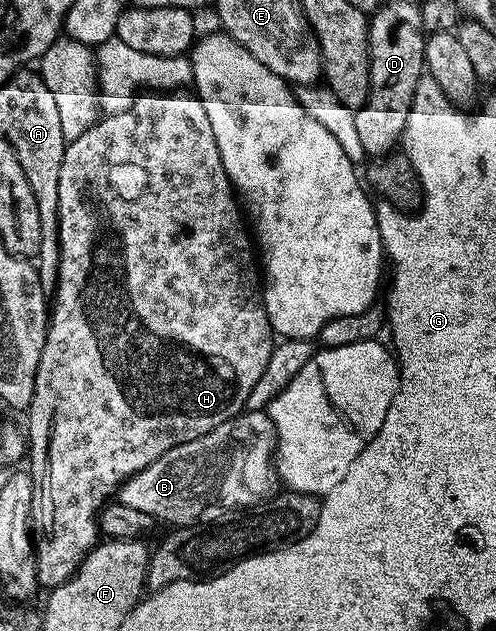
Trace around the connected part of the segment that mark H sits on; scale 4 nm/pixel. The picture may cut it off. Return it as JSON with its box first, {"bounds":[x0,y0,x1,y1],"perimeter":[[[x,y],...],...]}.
{"bounds":[25,93,273,588],"perimeter":[[[140,93],[128,110],[100,117],[84,134],[68,141],[65,160],[61,160],[59,281],[53,297],[55,302],[53,298],[45,348],[41,352],[33,384],[33,400],[25,411],[26,445],[29,447],[29,460],[31,458],[29,473],[33,480],[31,533],[35,544],[35,577],[38,585],[46,588],[65,584],[65,580],[73,577],[77,567],[83,563],[83,557],[96,546],[95,513],[103,501],[106,503],[112,497],[110,494],[119,484],[126,478],[134,479],[141,468],[149,468],[149,464],[165,456],[169,448],[186,442],[188,438],[201,436],[217,424],[234,418],[244,409],[249,394],[253,392],[254,382],[260,379],[269,362],[273,331],[267,322],[263,303],[257,254],[245,229],[245,218],[225,172],[225,164],[221,164],[221,152],[217,152],[217,140],[213,140],[209,116],[205,116],[205,108],[194,93]]]}

